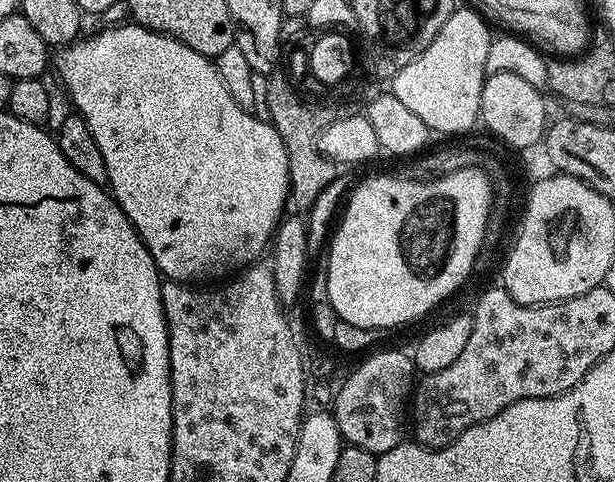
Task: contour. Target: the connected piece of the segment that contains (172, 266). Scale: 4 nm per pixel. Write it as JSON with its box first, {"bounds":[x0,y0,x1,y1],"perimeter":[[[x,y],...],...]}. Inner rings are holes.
{"bounds":[56,23,290,283],"perimeter":[[[113,23],[109,29],[101,29],[98,33],[82,36],[71,45],[64,46],[61,53],[56,54],[57,77],[74,105],[76,112],[87,123],[95,143],[99,143],[99,151],[103,151],[103,163],[107,163],[107,188],[117,200],[118,207],[127,215],[127,219],[135,227],[141,241],[151,251],[158,269],[168,280],[182,283],[201,283],[204,277],[224,278],[228,269],[240,270],[250,263],[256,262],[261,252],[270,248],[278,224],[286,212],[285,203],[290,200],[288,152],[283,139],[277,134],[275,126],[262,119],[255,112],[239,107],[227,91],[221,78],[221,71],[210,58],[199,55],[187,43],[165,33],[156,33],[136,23]]]}

